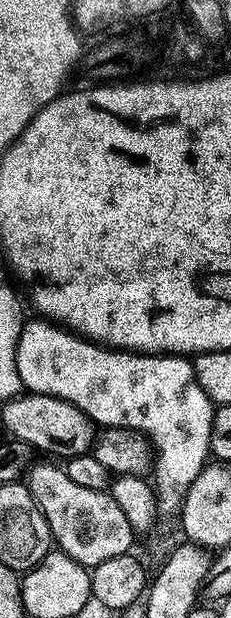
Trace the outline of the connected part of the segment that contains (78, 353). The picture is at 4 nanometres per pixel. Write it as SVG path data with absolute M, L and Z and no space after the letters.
M44 320L36 321L40 322L25 321L16 349L20 381L27 391L66 400L77 406L99 427L127 428L150 436L151 443L156 447L155 462L165 466L166 472L180 475L181 481L188 481L188 478L196 478L200 474L205 467L200 459L208 462L210 458L208 445L214 403L206 396L206 392L202 392L192 363L187 357L113 350L90 342L59 325L49 324Z

